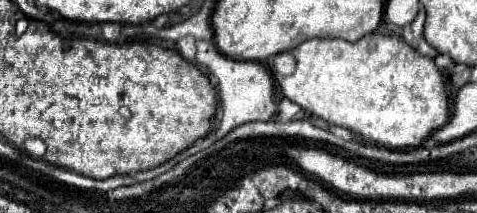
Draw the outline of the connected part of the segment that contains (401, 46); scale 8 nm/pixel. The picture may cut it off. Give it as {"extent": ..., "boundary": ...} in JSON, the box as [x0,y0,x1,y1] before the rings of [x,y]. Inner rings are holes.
{"extent":[269,34,449,150],"boundary":[[[369,34],[353,44],[347,40],[311,38],[291,54],[296,60],[293,74],[275,72],[276,56],[269,60],[283,94],[305,112],[333,126],[343,126],[367,142],[391,150],[417,148],[449,120],[449,98],[439,68],[403,38]]]}

